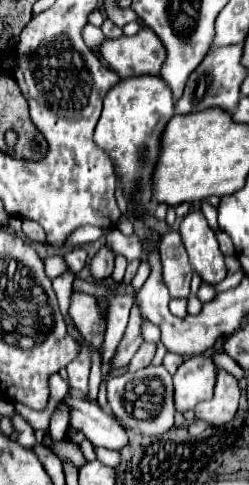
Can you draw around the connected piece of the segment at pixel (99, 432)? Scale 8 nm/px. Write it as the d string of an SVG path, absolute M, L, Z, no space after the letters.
M67 397L67 403L71 405L71 427L83 431L95 447L119 451L129 445L127 429L115 415L105 413L99 405L81 397Z

